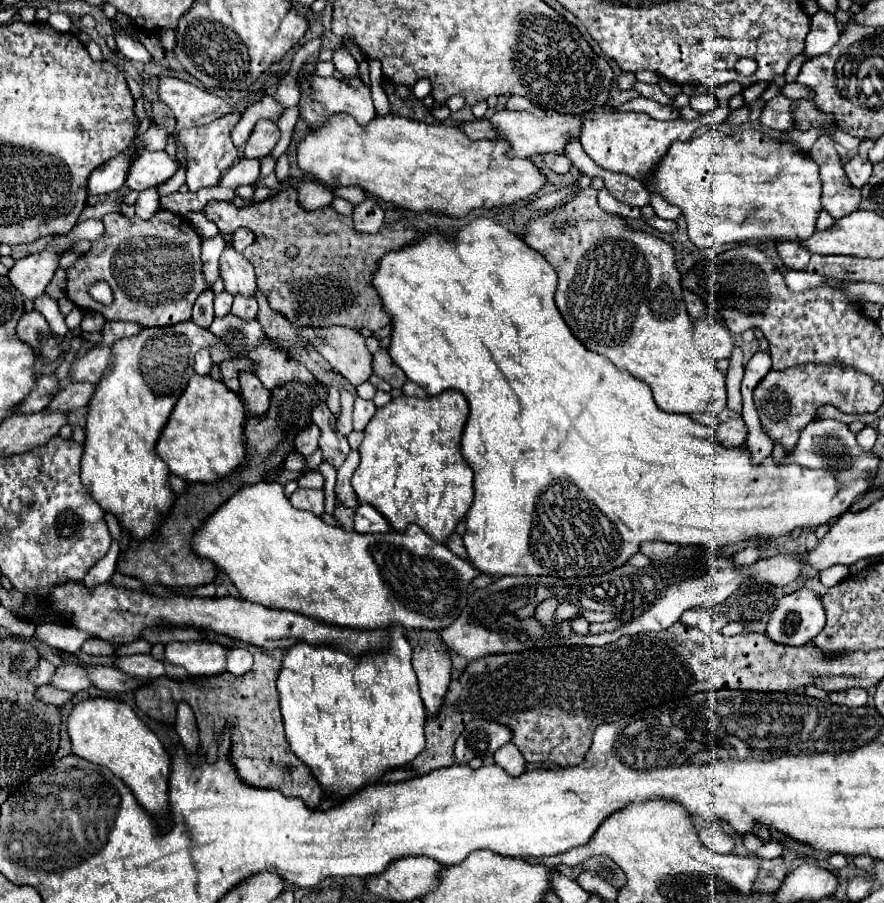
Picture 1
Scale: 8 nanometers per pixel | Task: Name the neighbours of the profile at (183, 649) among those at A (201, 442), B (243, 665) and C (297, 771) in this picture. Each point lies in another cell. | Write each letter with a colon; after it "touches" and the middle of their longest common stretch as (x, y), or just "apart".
A: apart
B: touches (227, 659)
C: touches (208, 675)

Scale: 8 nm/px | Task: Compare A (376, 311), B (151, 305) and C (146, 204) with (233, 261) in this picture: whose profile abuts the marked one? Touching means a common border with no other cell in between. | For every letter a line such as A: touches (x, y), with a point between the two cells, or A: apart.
A: touches (254, 273)
B: apart
C: apart

